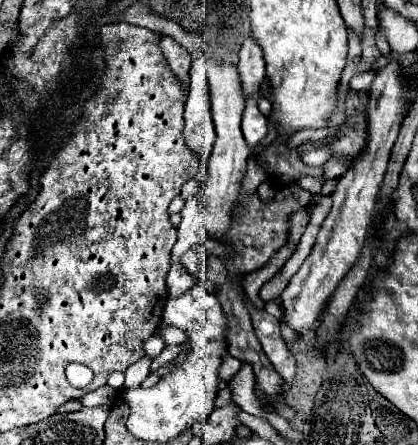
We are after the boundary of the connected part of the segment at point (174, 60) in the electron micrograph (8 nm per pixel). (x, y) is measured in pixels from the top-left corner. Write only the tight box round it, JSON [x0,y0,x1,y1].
[159,36,191,91]

